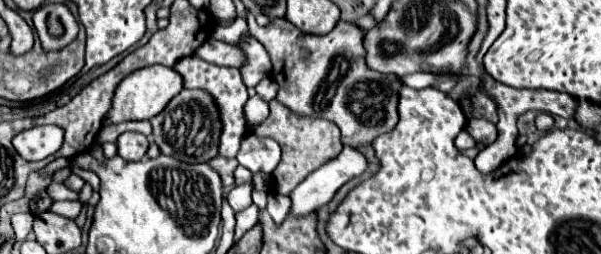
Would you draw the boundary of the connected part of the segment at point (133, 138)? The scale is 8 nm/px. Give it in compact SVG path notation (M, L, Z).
M122 133L116 141L118 155L126 161L140 161L148 151L148 139L142 133Z

